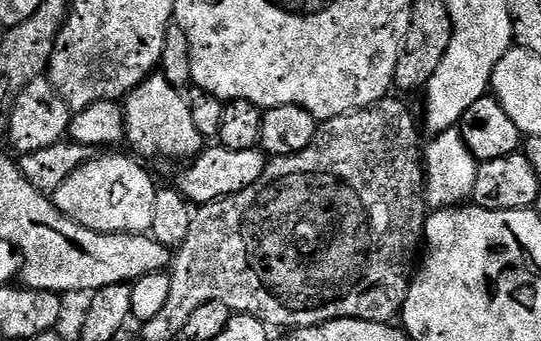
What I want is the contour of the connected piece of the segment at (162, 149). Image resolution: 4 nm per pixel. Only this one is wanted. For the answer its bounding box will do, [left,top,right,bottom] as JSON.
[123,73,206,161]

